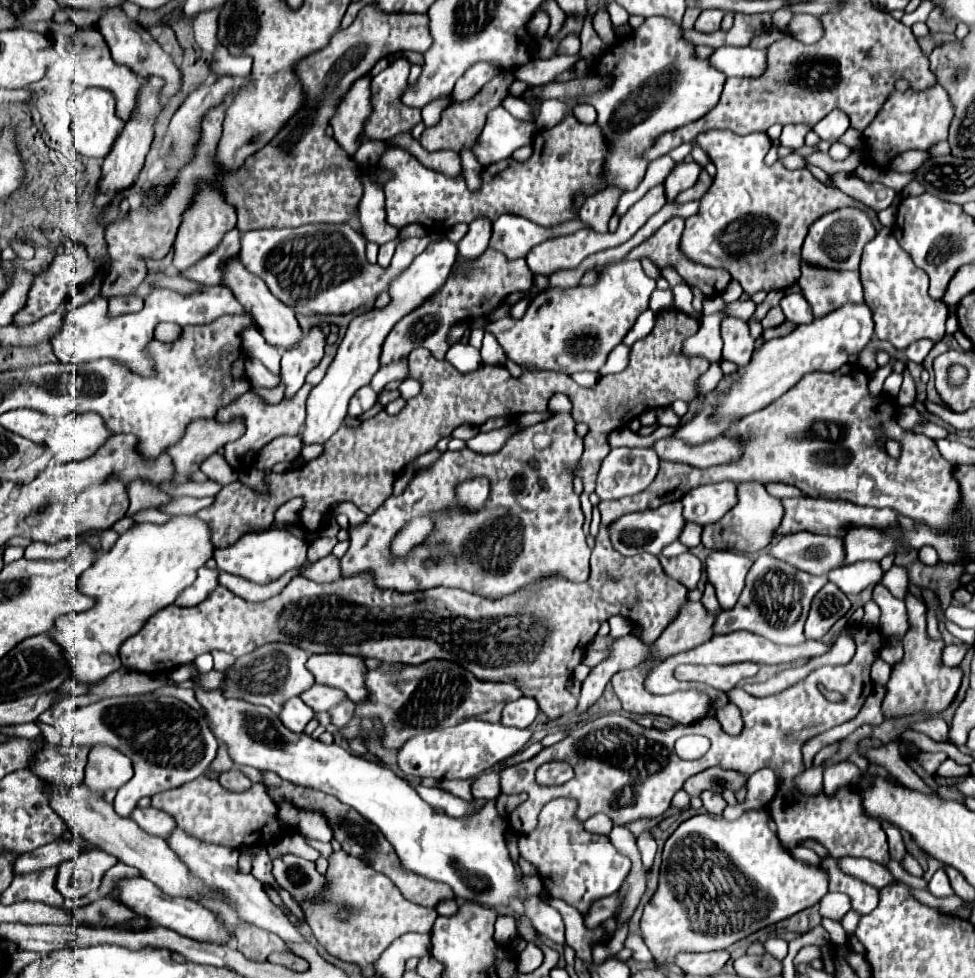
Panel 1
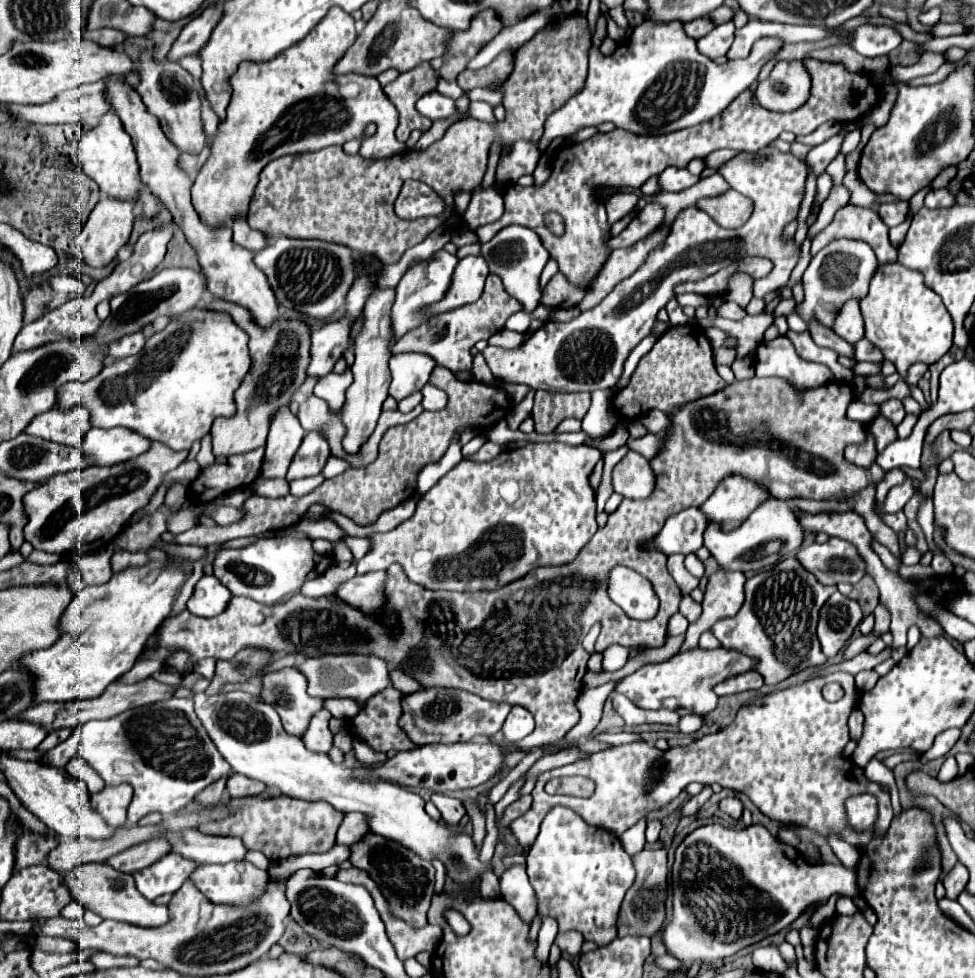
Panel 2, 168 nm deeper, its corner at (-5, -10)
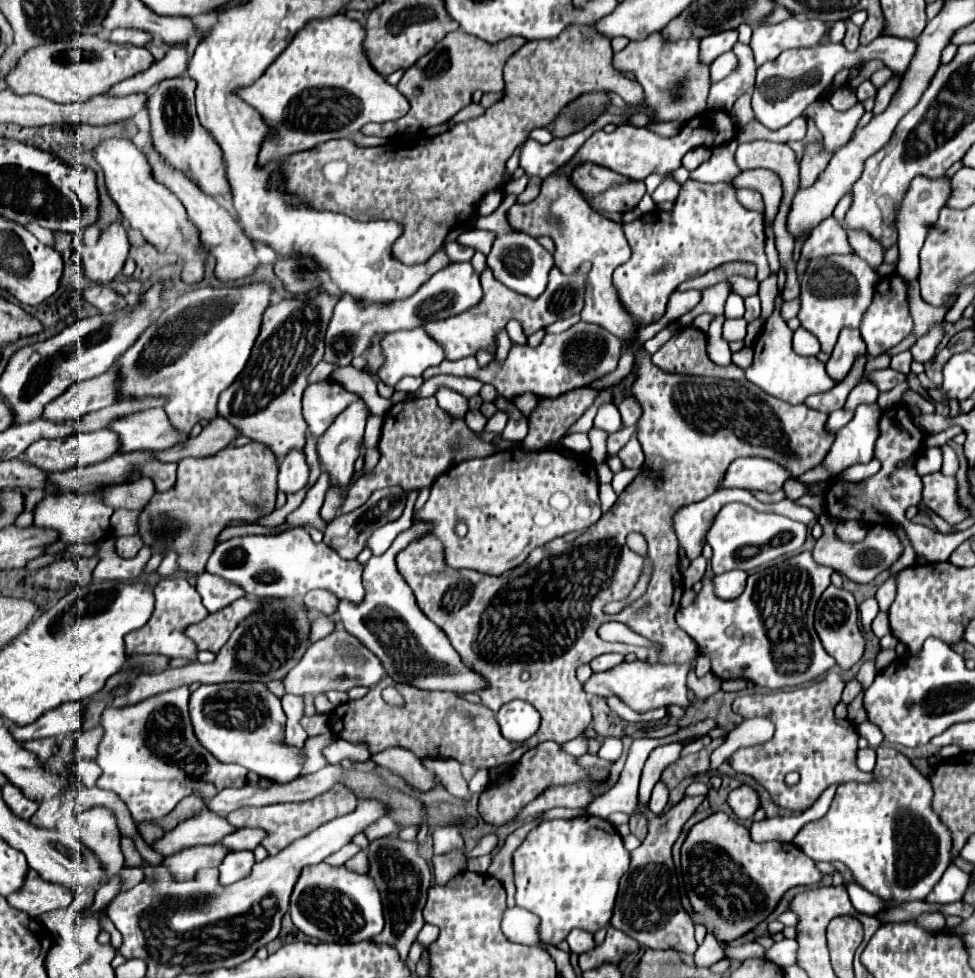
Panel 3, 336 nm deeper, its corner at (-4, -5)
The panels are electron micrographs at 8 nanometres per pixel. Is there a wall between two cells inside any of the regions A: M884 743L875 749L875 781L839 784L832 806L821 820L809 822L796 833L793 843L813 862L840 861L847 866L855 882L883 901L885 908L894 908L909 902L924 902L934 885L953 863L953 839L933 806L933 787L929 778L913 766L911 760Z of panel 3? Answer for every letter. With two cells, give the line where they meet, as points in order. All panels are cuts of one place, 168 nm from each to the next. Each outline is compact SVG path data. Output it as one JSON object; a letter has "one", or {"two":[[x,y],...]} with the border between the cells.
{"A":"one"}

